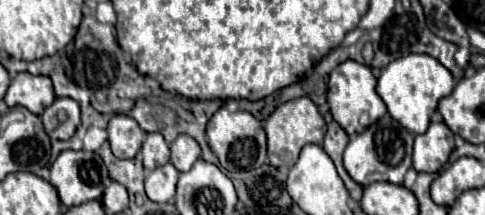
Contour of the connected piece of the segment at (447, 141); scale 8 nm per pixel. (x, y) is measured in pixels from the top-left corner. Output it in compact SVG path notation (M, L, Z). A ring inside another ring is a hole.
M430 123L428 131L414 139L414 169L434 173L444 167L454 149L454 133L446 123Z

